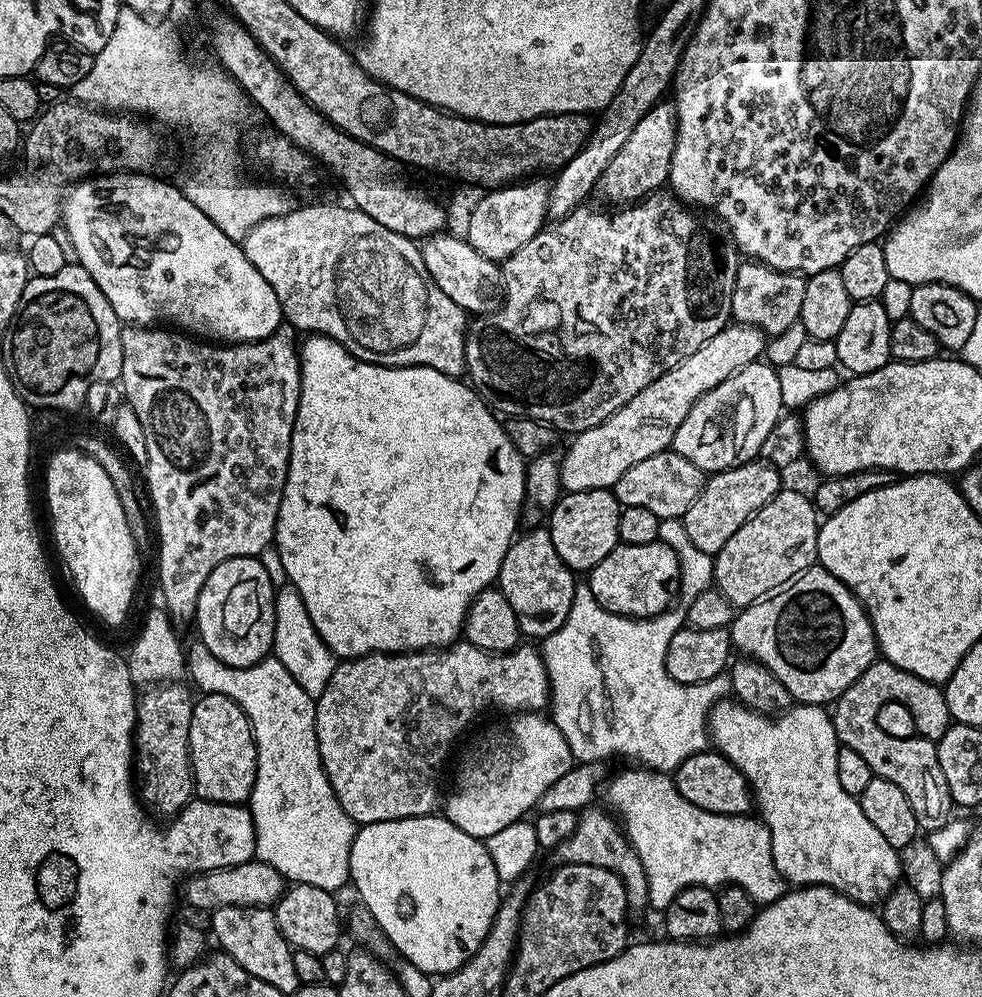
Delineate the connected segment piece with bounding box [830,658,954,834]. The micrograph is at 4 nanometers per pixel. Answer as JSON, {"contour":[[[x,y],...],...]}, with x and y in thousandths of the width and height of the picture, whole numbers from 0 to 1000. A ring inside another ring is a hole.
{"contour":[[[896,660],[876,677],[870,688],[866,688],[852,700],[845,717],[856,747],[873,753],[885,765],[889,777],[902,780],[918,789],[923,800],[927,801],[927,808],[931,808],[933,823],[942,836],[963,828],[970,817],[971,807],[959,768],[956,767],[953,745],[949,742],[963,736],[970,721],[963,707],[961,693],[956,687],[943,684],[933,676],[927,676]],[[910,702],[919,704],[930,716],[937,738],[911,740],[895,731],[894,708]],[[940,737],[947,742],[939,740]]]}

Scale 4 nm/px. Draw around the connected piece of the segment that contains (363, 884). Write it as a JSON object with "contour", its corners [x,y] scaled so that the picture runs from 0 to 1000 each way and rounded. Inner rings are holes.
{"contour":[[[441,816],[438,818],[423,818],[422,820],[409,820],[408,822],[394,822],[393,824],[381,824],[372,826],[364,834],[358,843],[358,852],[356,853],[356,869],[354,870],[357,886],[363,886],[363,895],[367,898],[366,906],[375,911],[392,941],[398,947],[398,950],[408,955],[410,962],[420,966],[441,980],[447,981],[456,978],[457,975],[466,973],[476,965],[476,963],[491,949],[495,937],[499,937],[499,929],[505,924],[505,914],[509,911],[511,902],[511,885],[507,881],[507,873],[503,873],[503,865],[499,862],[497,848],[492,843],[483,841],[475,837],[475,832],[466,832],[462,824],[458,824],[455,818],[451,816]]]}

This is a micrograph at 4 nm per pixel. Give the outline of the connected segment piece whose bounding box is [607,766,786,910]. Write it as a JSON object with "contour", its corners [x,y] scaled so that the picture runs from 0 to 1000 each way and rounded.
{"contour":[[[640,768],[623,783],[620,781],[619,802],[623,805],[622,813],[629,819],[633,834],[650,857],[654,869],[658,873],[660,886],[660,905],[666,912],[675,913],[686,905],[688,898],[703,889],[715,889],[732,893],[738,889],[748,889],[760,893],[771,908],[786,907],[796,901],[800,894],[800,884],[788,865],[786,835],[773,820],[765,817],[736,818],[723,812],[715,812],[707,808],[707,804],[699,804],[695,796],[690,796],[687,781],[679,774],[668,774],[655,768]]]}

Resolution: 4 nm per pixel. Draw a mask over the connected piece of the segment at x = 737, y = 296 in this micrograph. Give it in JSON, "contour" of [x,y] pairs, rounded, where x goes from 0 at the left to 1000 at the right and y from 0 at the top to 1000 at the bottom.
{"contour":[[[759,260],[749,269],[747,279],[747,295],[743,295],[743,307],[745,308],[744,320],[751,325],[768,327],[776,331],[779,338],[785,339],[796,335],[798,331],[809,327],[817,315],[817,302],[821,296],[821,280],[814,273],[793,273],[779,265],[773,265],[771,261]]]}

